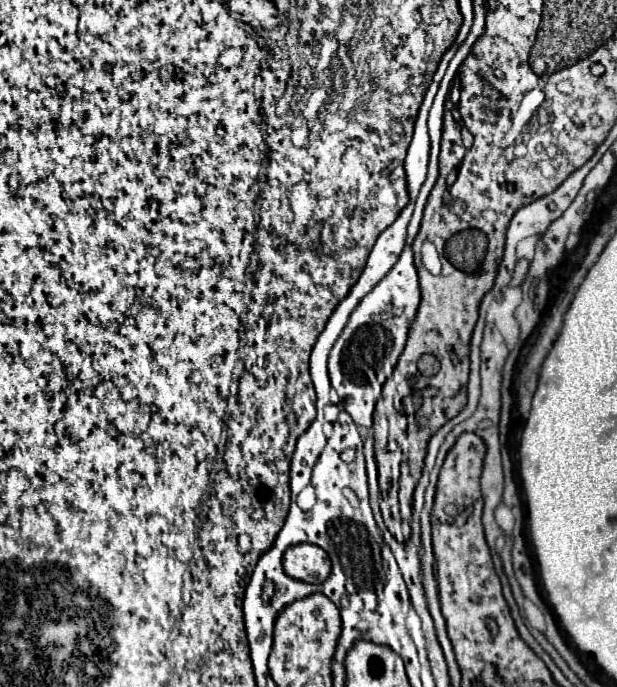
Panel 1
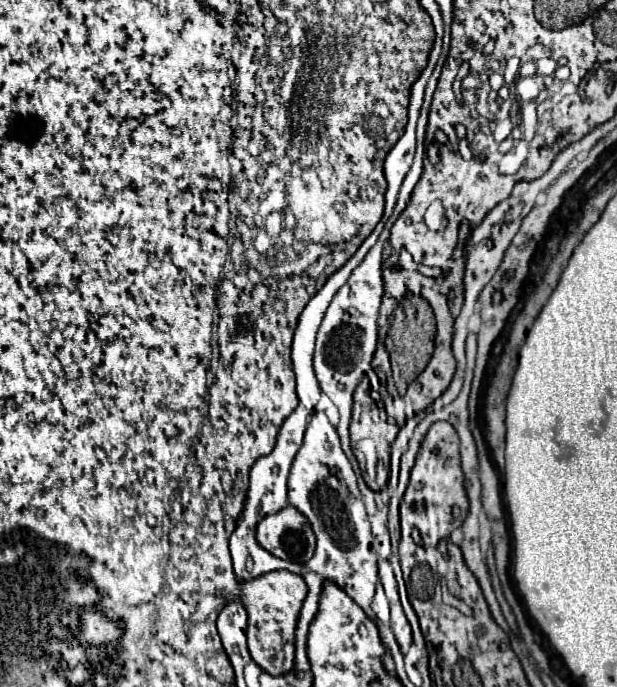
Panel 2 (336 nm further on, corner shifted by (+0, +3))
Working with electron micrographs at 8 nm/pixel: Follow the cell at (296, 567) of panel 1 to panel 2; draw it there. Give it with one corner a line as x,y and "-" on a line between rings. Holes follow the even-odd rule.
290,504
258,522
256,540
270,554
296,564
304,564
316,546
310,522

